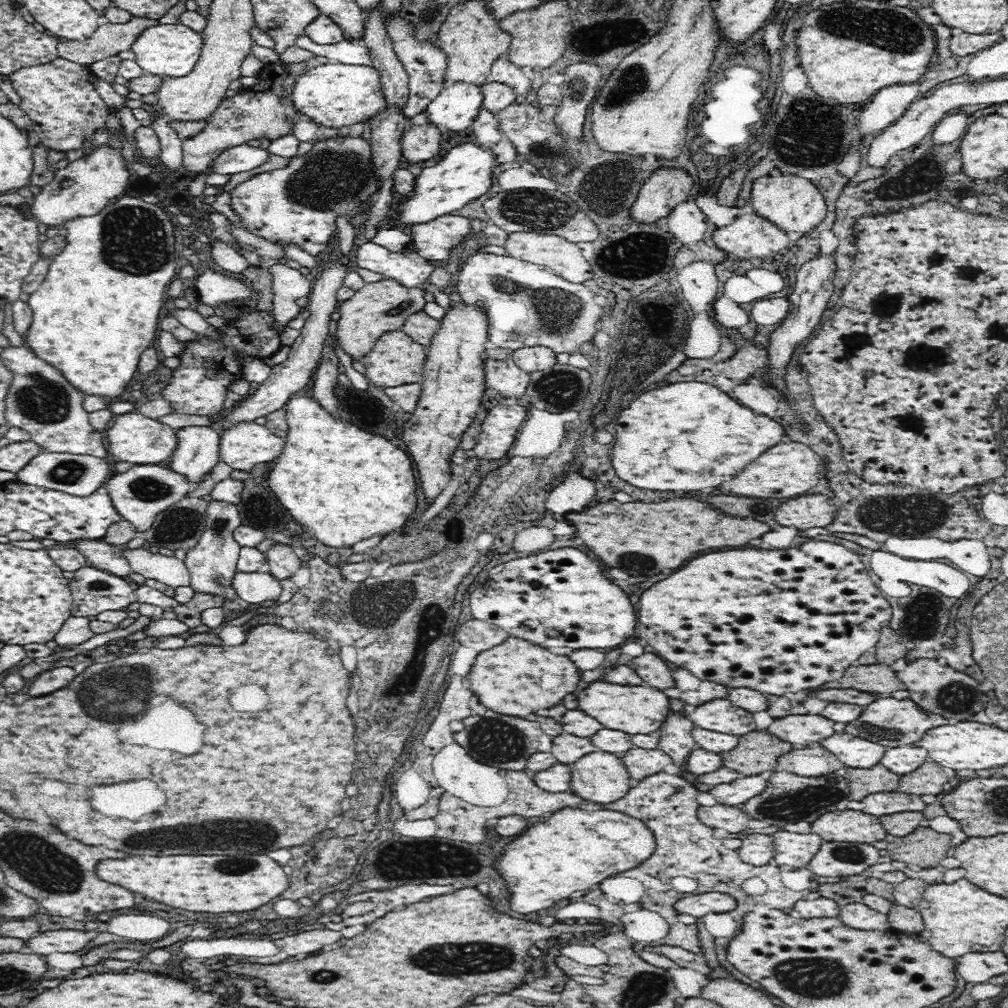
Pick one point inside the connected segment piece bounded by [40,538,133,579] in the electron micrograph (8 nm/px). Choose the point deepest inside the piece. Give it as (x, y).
(99, 554)

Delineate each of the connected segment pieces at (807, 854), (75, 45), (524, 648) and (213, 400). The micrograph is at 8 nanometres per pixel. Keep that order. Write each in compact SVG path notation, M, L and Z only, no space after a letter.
M783 830L771 835L774 862L782 868L804 869L822 846L823 838L814 832L801 834Z
M132 16L125 23L103 21L86 40L61 40L57 47L59 57L88 66L130 50L133 41L144 28L157 25L158 19Z
M508 637L508 640L484 650L470 674L470 690L480 698L480 702L494 710L504 712L504 716L524 718L542 708L552 708L562 702L566 694L572 694L580 682L578 668L568 660L568 656L558 656L547 648L534 646L528 640Z
M252 312L252 314L242 314L240 320L232 322L224 332L222 332L222 342L212 342L208 338L200 338L198 342L190 342L184 350L184 354L180 353L180 368L172 370L172 378L166 388L162 390L162 398L166 398L166 402L172 402L176 414L180 415L198 415L211 417L218 414L223 408L226 393L230 391L230 384L234 384L236 380L241 378L241 358L254 357L264 359L272 356L283 342L283 327L272 326L272 316L264 314L264 312Z

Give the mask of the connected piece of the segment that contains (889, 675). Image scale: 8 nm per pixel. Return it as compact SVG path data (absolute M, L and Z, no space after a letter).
M878 662L866 666L853 664L846 669L842 678L828 682L816 690L850 688L879 696L890 695L898 690L906 690L906 686L898 680L896 672L890 669L890 665Z

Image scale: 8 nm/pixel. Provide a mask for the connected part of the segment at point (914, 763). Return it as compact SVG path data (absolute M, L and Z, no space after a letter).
M915 744L900 746L899 748L888 748L882 756L881 763L890 772L904 775L914 772L928 760L930 760L929 752Z

